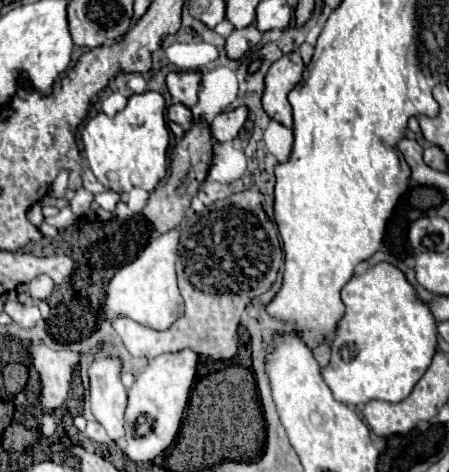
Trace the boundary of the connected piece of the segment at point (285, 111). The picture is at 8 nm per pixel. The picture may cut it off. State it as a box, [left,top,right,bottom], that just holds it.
[263,52,303,128]

